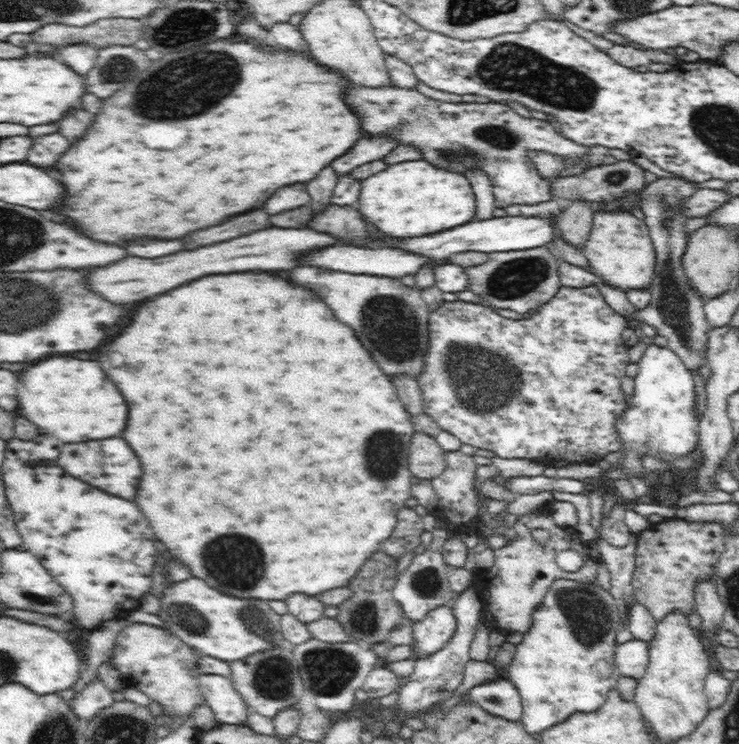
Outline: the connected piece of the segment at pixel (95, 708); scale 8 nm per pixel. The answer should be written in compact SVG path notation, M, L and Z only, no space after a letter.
M97 676L76 694L72 709L84 723L88 719L93 719L102 708L110 706L112 702L114 702L112 691Z

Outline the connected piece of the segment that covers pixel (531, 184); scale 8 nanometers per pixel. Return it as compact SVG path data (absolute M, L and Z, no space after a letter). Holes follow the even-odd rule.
M386 87L386 88L354 88L350 92L350 104L358 108L358 116L362 116L362 128L366 128L368 134L383 135L383 138L392 138L396 143L408 142L412 146L418 146L422 150L422 156L428 163L446 171L456 171L459 174L467 174L474 168L481 168L492 183L492 190L496 206L506 208L516 204L538 204L553 198L551 184L554 179L566 175L579 175L593 164L589 162L587 154L591 146L575 143L573 140L562 136L547 120L524 118L512 108L502 103L450 103L426 97L424 94L412 88ZM532 151L548 152L554 157L562 159L562 168L552 178L542 178L535 162L529 157ZM564 159L569 168L564 170Z

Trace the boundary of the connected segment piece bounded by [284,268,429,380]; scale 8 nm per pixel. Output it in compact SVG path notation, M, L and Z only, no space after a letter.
M294 268L284 272L284 276L294 284L316 290L332 308L334 316L356 332L382 372L392 380L398 374L420 376L425 368L425 353L429 350L429 312L418 289L387 276L318 272L318 268Z

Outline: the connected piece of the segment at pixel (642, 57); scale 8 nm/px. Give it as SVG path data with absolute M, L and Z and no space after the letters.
M613 45L605 50L605 53L618 64L628 68L636 66L650 66L654 62L662 64L674 64L676 57L655 49L639 50L628 45Z

